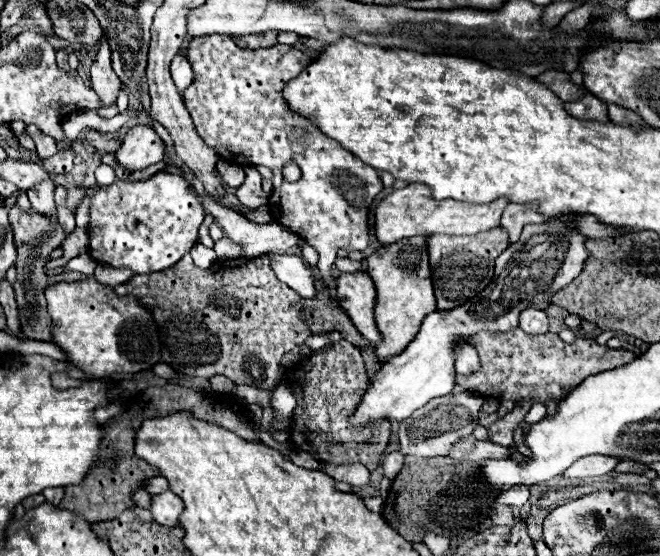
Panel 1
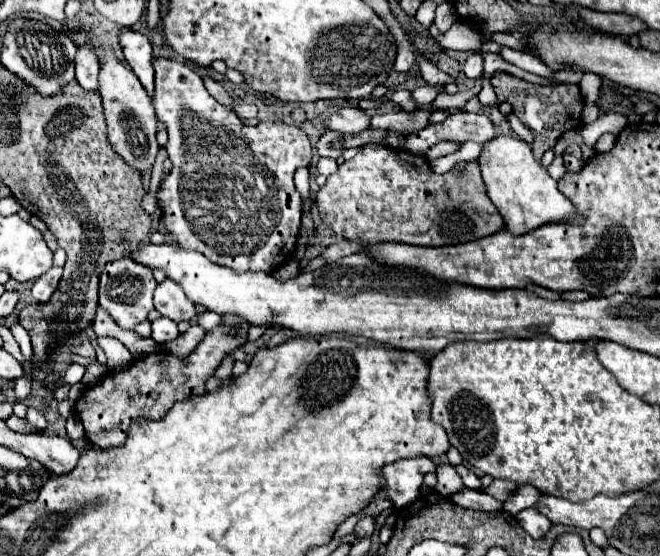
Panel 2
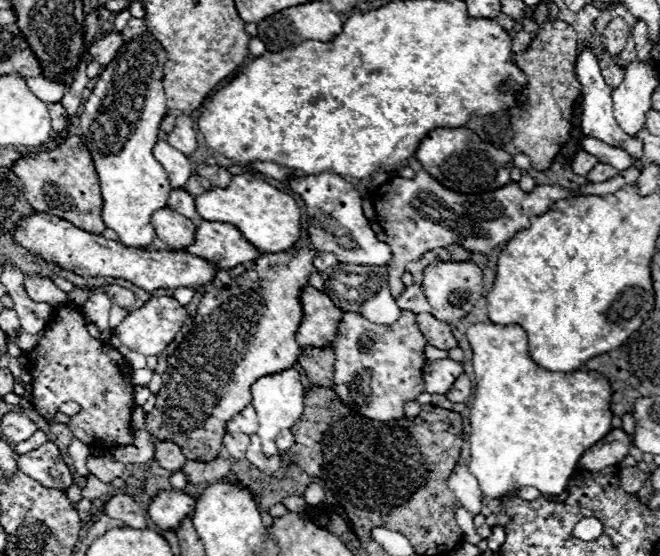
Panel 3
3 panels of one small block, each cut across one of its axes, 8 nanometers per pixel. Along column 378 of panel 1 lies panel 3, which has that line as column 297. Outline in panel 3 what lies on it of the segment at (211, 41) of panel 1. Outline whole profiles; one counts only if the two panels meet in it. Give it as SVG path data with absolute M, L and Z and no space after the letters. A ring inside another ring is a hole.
M324 172L320 176L296 176L288 184L300 194L308 208L308 238L320 252L332 252L340 262L360 266L390 266L392 252L386 242L380 242L362 212L360 192L344 178Z

